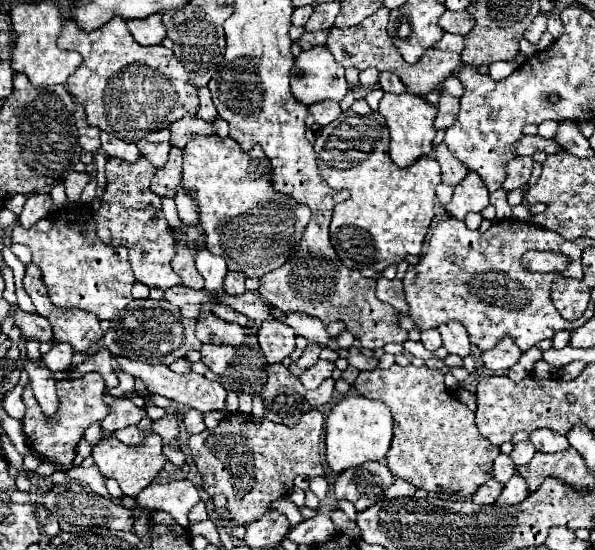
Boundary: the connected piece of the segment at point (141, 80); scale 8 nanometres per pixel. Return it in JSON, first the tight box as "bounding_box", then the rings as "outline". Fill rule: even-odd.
{"bounding_box":[57,17,199,141],"outline":[[[113,17],[95,31],[81,29],[75,19],[65,19],[57,45],[79,51],[83,63],[67,79],[67,89],[85,107],[89,125],[115,133],[125,141],[139,141],[147,131],[159,131],[199,109],[199,91],[189,83],[189,73],[163,45],[141,47],[129,33],[123,17]]]}

